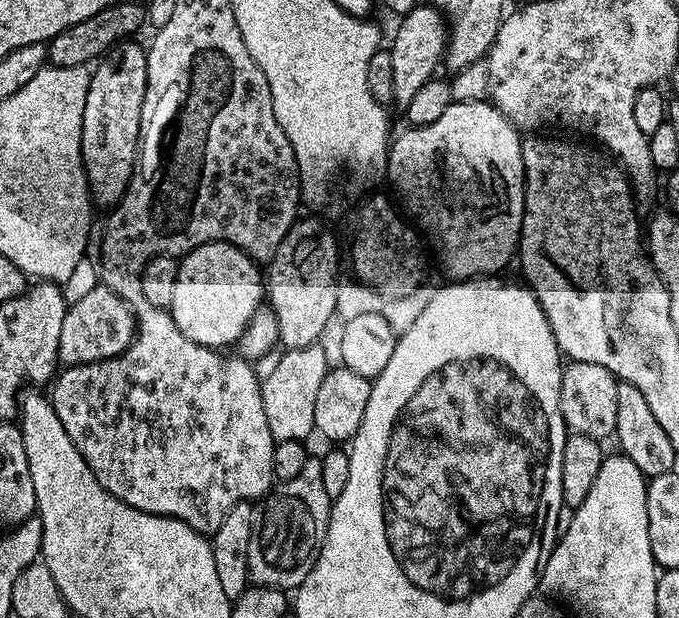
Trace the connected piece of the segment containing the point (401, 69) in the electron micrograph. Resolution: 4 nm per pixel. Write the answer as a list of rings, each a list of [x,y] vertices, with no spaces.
[[[418,4],[411,11],[401,17],[392,45],[388,51],[393,63],[393,107],[406,112],[410,106],[411,99],[419,87],[425,84],[437,73],[437,66],[441,65],[447,45],[447,25],[442,15],[430,4]]]

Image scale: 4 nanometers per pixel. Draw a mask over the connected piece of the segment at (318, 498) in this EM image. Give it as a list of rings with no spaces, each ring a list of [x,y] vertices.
[[[310,458],[302,466],[298,478],[277,483],[268,493],[266,502],[251,509],[250,562],[248,578],[252,584],[295,590],[314,570],[314,562],[324,545],[332,513],[333,497],[326,494],[322,483],[322,459]]]

